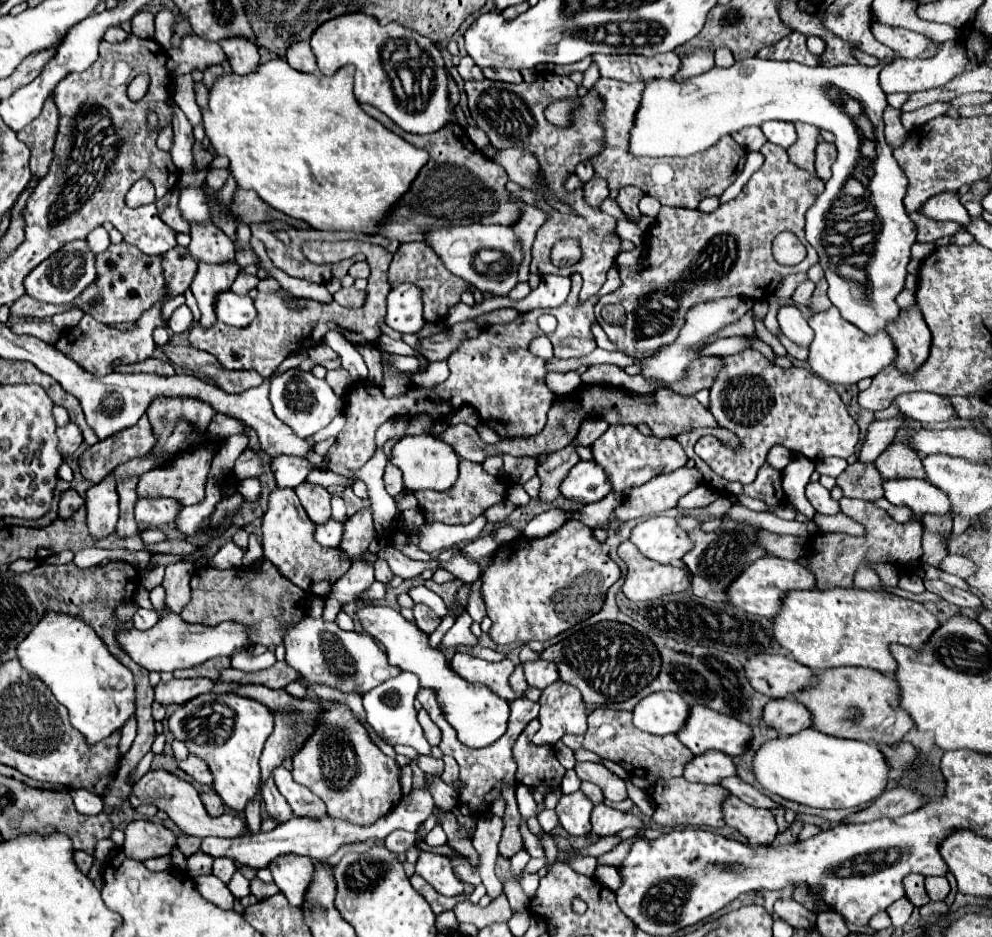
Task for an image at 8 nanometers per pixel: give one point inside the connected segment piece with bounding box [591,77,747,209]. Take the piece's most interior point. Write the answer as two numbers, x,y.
685,182

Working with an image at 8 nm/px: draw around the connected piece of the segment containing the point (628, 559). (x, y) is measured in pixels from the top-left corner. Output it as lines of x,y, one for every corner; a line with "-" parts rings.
625,541
619,547
619,557
627,563
629,575
623,585
623,593
627,599
635,601
651,601
663,595
681,593
689,589
689,577
683,569
673,565
661,565
651,559
643,559
639,549

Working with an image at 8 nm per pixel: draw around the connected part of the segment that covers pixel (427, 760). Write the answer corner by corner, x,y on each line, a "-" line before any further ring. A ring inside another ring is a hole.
420,756
418,759
418,766
425,773
435,773
441,776
444,769
444,763
442,759
435,759
427,756

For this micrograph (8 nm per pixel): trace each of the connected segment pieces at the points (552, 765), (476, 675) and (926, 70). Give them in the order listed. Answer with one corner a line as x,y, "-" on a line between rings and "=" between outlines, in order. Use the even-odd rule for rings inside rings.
533,719
519,735
513,747
513,757
517,763
515,777
521,785
527,785
531,789
539,785
557,789
565,775
565,767
561,767
561,763
557,761
555,749
551,745
537,747
535,743
531,743
531,735
535,735
537,731
539,731
539,721
=
455,653
451,667
457,675
461,675
467,681
485,683
491,691
495,691
505,701
515,701
521,697
509,687
509,675
513,673
511,659
491,663
491,661
485,661
485,659
467,655
467,653
=
947,41
941,45
941,51
931,57
931,59
895,59
889,65
883,65
879,81
881,81
881,89
885,93
915,93
915,91
927,91
933,87
941,87
943,83
951,81
953,77
957,77
959,73
963,73
967,65
967,57
963,47
959,47
957,41

